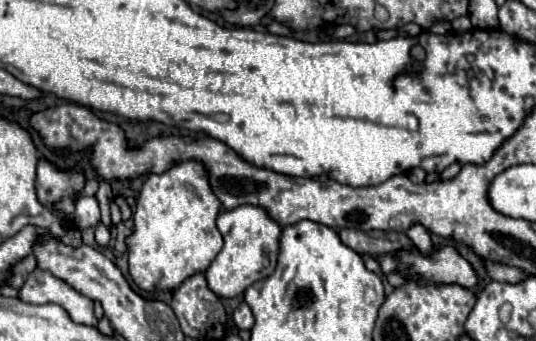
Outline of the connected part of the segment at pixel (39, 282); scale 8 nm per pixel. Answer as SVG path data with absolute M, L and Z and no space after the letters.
M36 268L20 288L20 300L30 304L60 304L78 324L98 324L98 318L94 316L94 302L88 296L40 268Z

